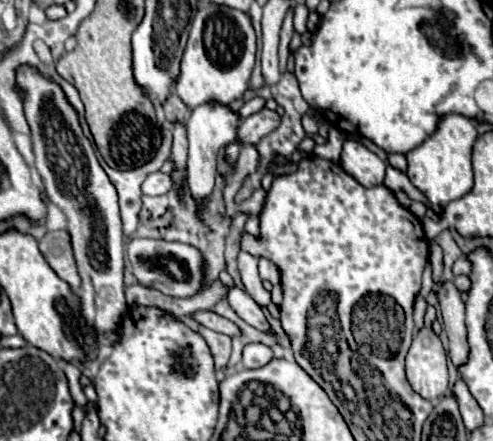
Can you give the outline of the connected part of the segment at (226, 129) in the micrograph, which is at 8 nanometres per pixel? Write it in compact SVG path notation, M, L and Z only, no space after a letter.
M198 105L198 109L190 109L190 117L186 121L188 131L188 187L196 199L204 199L214 189L216 179L216 155L218 151L236 139L242 117L238 111L232 111L228 105Z

